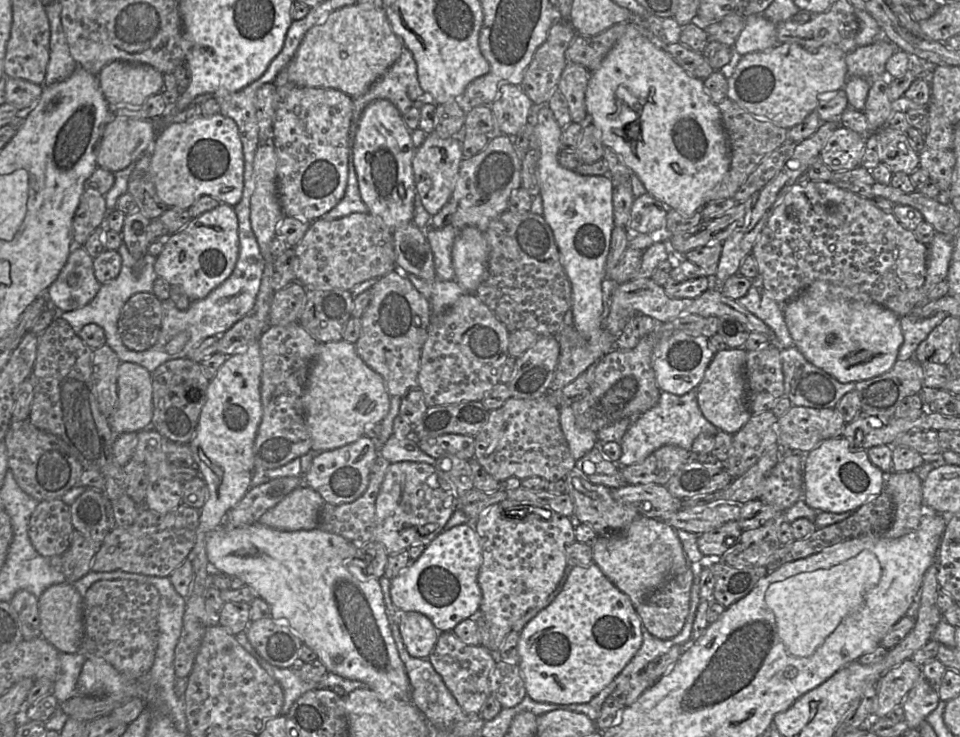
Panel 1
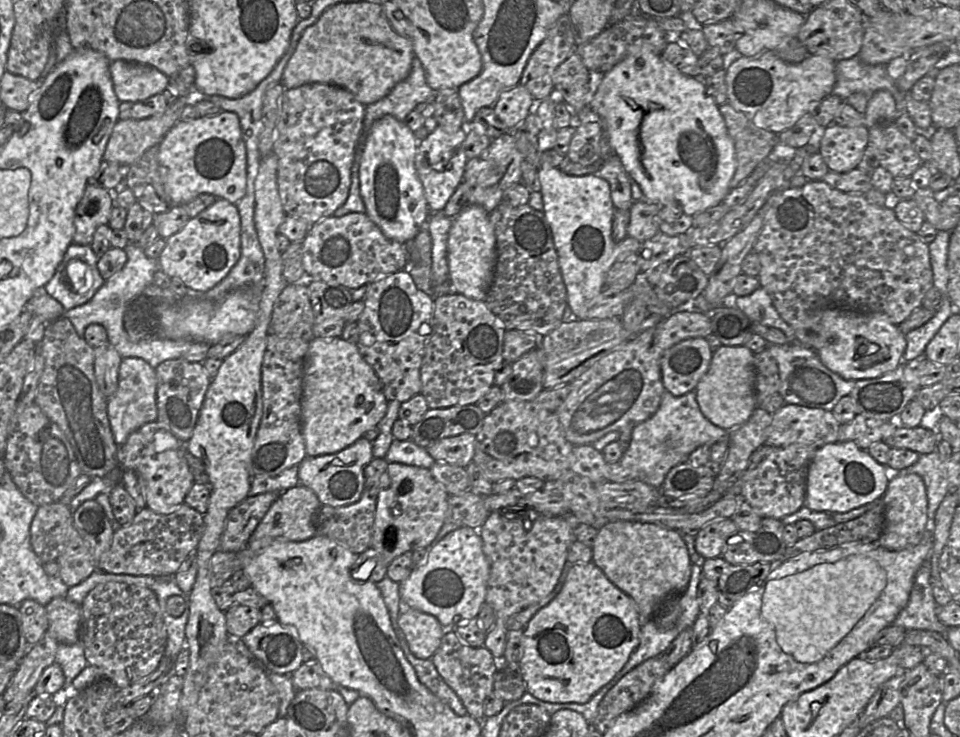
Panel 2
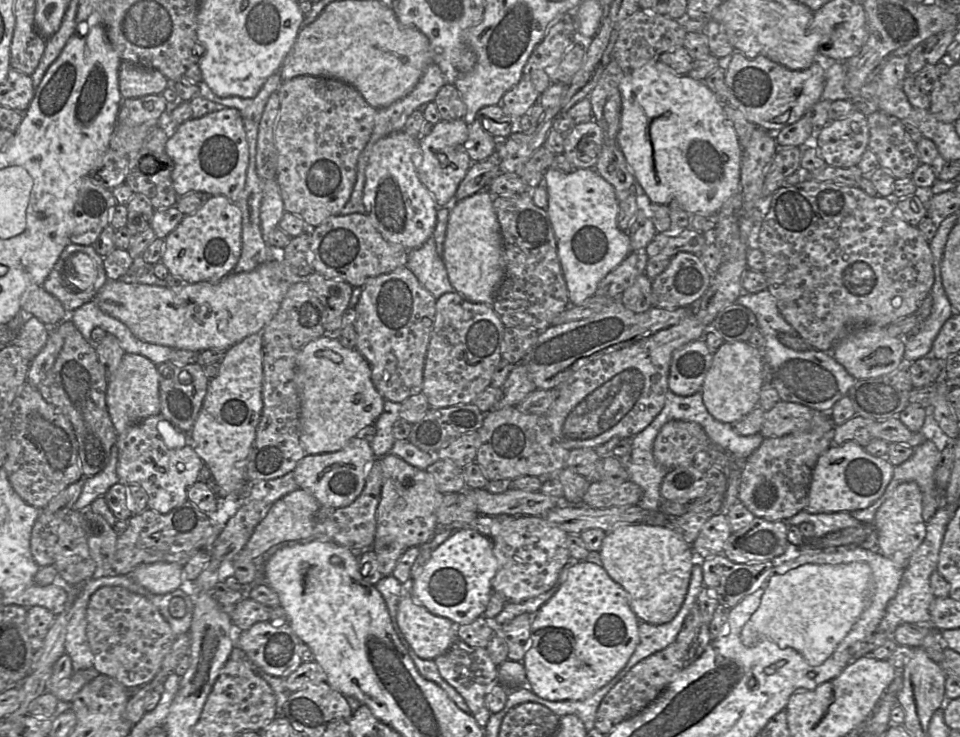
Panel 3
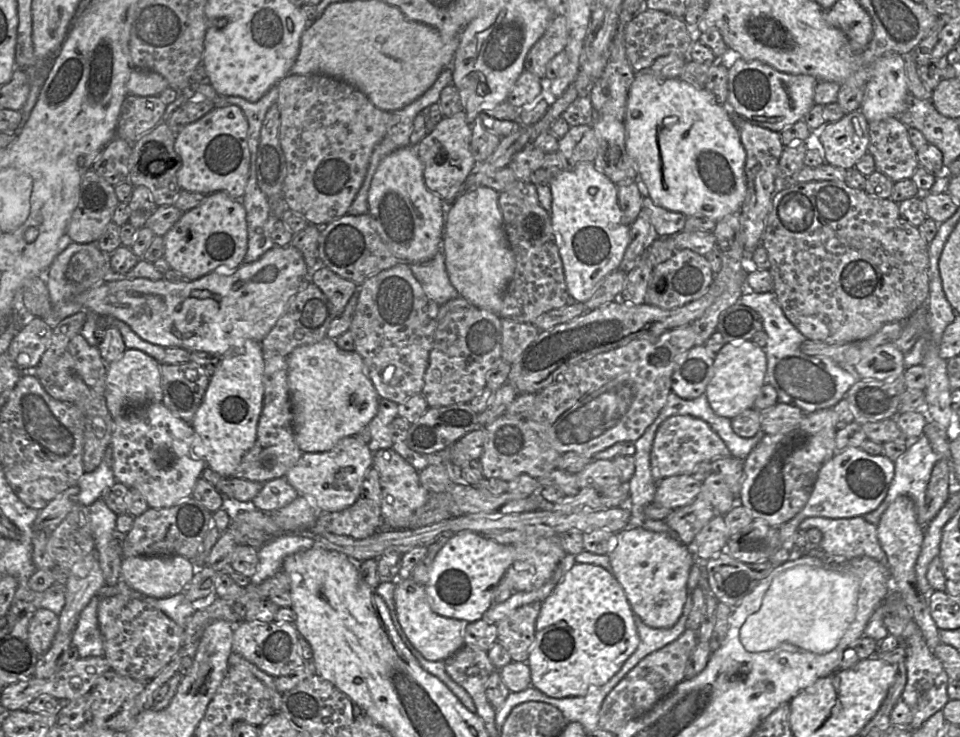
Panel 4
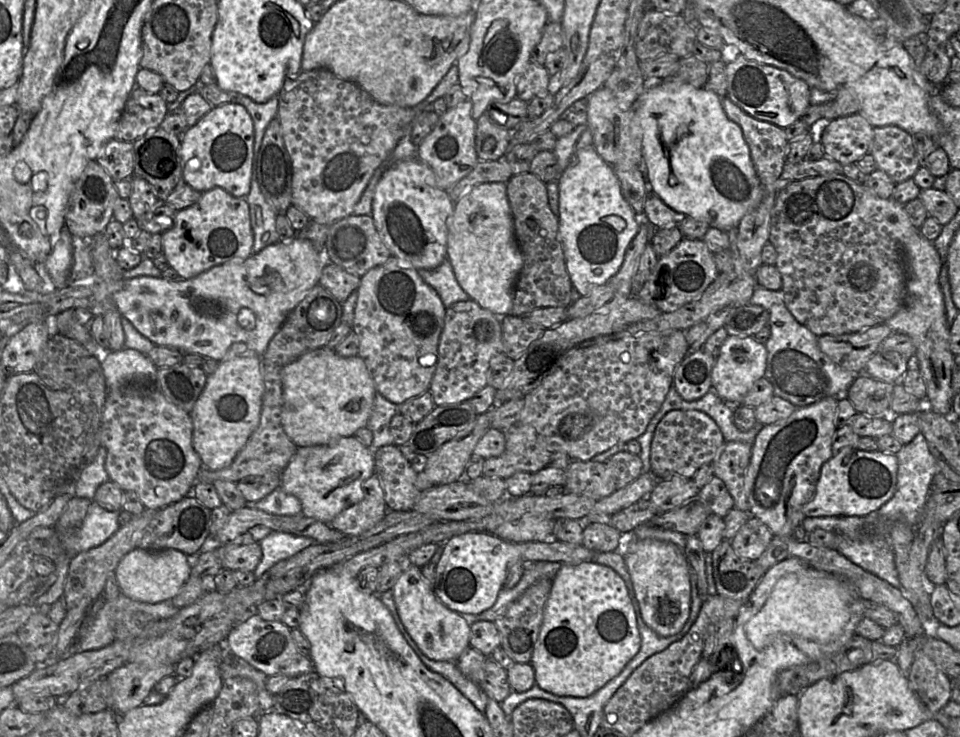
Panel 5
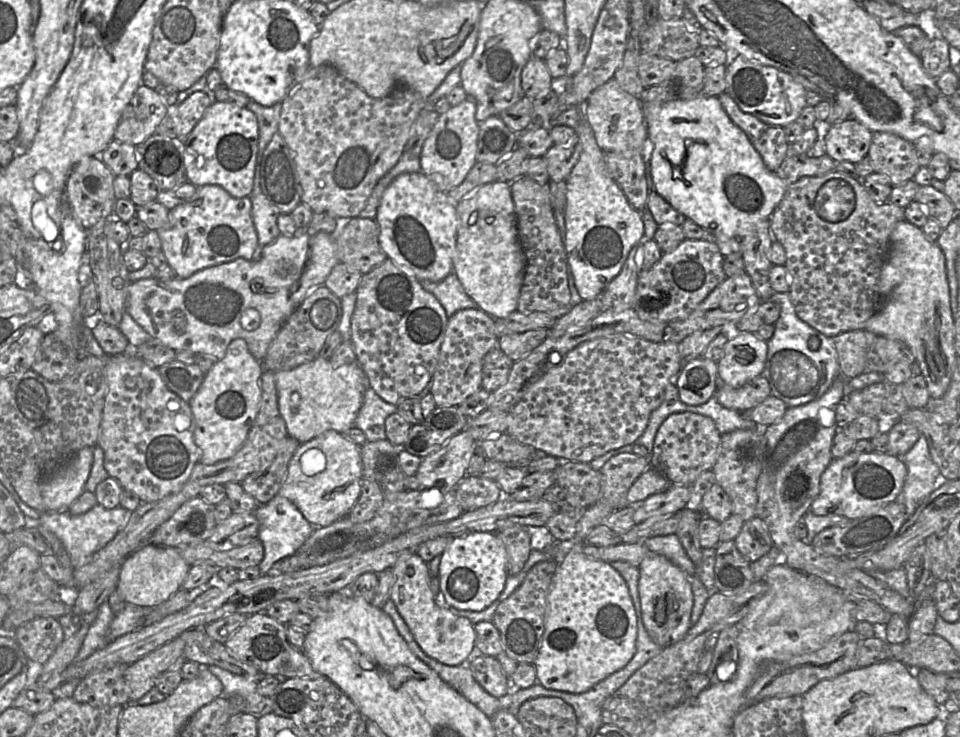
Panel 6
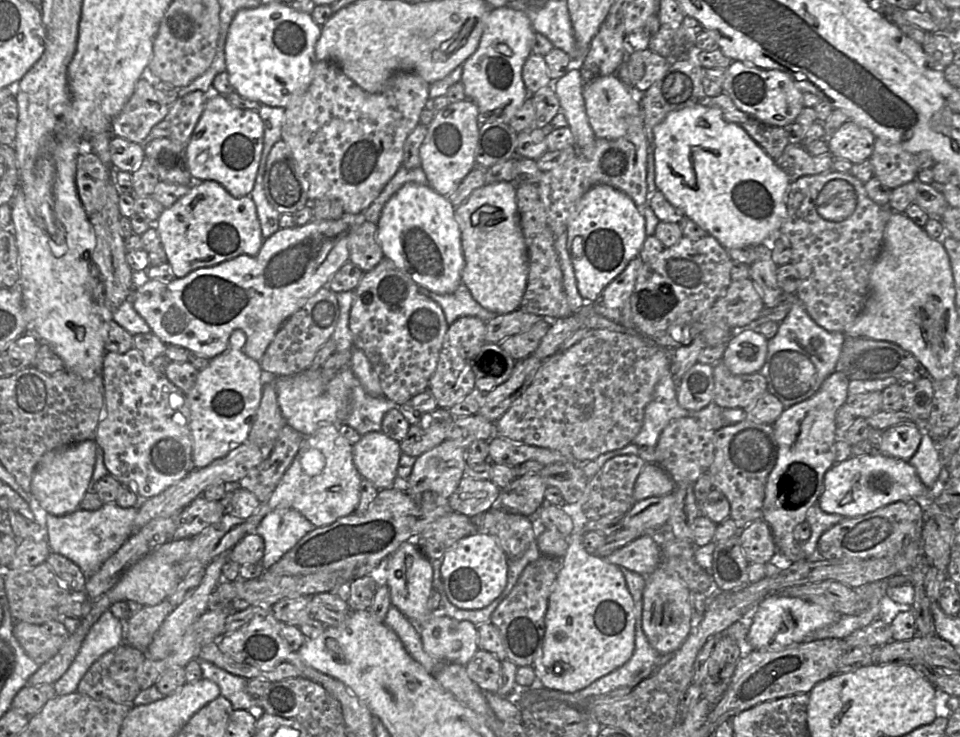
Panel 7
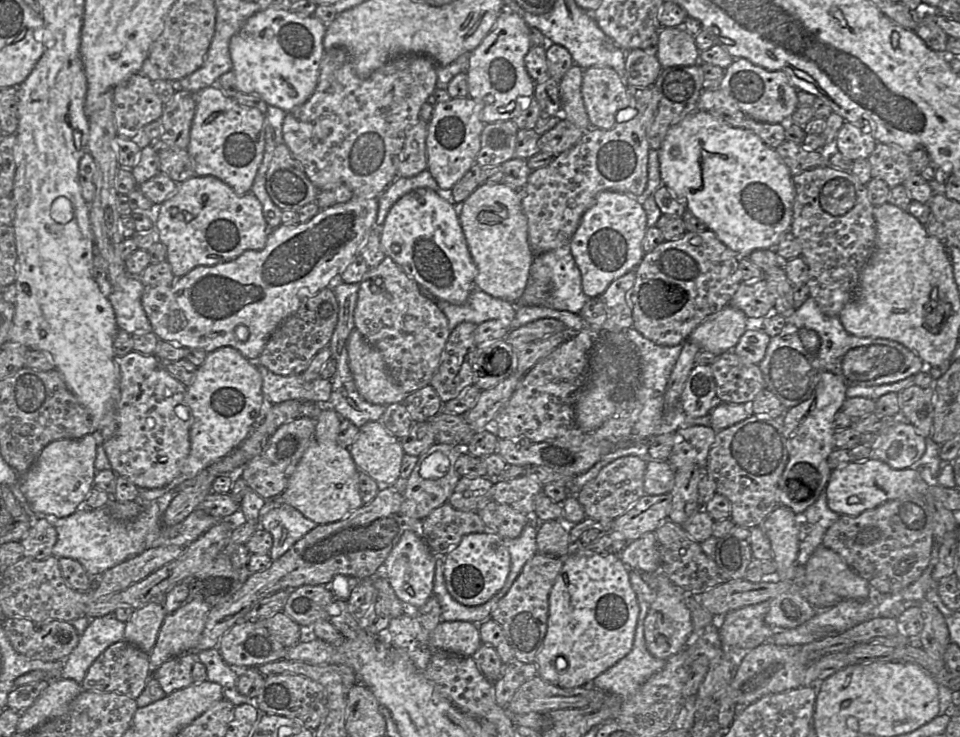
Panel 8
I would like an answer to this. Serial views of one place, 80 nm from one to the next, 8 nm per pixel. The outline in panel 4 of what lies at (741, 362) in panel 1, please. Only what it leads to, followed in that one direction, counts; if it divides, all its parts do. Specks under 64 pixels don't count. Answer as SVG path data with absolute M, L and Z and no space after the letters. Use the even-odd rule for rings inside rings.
M751 340L726 342L714 357L712 377L705 394L712 410L719 416L734 418L743 411L753 408L754 402L765 384L766 353Z

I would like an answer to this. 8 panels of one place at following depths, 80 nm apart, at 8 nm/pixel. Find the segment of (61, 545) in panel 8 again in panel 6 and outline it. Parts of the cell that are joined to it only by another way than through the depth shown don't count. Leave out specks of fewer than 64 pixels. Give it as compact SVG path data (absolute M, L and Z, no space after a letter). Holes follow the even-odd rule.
M98 503L80 515L72 515L68 511L44 512L39 523L60 539L70 556L72 567L80 567L87 564L95 552L105 547L126 526L132 513L121 506L107 509Z

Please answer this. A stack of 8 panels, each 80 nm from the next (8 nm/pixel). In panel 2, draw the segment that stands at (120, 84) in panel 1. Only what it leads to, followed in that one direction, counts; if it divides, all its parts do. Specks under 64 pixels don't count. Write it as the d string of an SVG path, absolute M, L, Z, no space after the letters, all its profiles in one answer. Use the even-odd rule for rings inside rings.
M123 60L111 62L109 72L120 102L143 101L162 93L169 83L169 77L156 68Z

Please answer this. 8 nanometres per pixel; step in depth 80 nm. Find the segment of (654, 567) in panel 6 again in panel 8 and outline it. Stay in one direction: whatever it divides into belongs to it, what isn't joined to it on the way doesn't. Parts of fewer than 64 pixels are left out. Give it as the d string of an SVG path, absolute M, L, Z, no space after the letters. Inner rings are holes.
M657 595L644 620L644 638L649 653L659 659L668 659L685 648L692 631L690 611L683 600Z

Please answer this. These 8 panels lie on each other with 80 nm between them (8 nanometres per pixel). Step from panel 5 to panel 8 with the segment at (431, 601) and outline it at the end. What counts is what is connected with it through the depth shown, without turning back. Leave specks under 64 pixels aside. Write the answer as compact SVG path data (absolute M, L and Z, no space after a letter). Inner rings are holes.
M405 531L383 563L381 573L388 579L397 597L407 606L420 608L433 595L436 556L419 533ZM441 621L432 631L429 645L463 656L473 656L482 644L478 624L467 621Z

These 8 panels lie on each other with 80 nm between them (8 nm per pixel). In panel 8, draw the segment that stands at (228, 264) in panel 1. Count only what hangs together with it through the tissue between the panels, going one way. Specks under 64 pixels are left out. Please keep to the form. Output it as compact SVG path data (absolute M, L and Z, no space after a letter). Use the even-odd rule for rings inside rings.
M194 175L179 183L176 191L156 207L153 215L157 241L165 245L166 260L176 278L184 276L197 266L213 266L232 261L246 250L260 251L272 231L264 219L261 203L251 192L236 195L230 186L213 176Z

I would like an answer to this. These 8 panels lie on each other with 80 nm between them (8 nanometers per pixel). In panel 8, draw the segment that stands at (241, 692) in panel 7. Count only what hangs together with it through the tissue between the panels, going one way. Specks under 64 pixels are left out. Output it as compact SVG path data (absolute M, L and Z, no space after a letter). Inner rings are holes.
M217 648L200 651L196 656L197 660L206 668L206 680L218 683L223 689L225 699L234 706L247 703L259 709L256 699L244 696L237 690L239 671L242 669L235 669L228 665L222 659Z

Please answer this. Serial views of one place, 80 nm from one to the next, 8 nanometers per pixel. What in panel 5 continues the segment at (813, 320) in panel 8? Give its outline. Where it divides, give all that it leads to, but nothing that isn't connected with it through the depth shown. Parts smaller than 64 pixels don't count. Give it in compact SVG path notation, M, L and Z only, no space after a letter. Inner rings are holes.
M756 286L749 304L764 307L770 314L770 337L765 344L767 361L764 378L773 386L774 396L797 408L818 403L824 398L846 395L858 375L835 364L818 346L819 337L800 324L787 309L781 290L771 291Z

